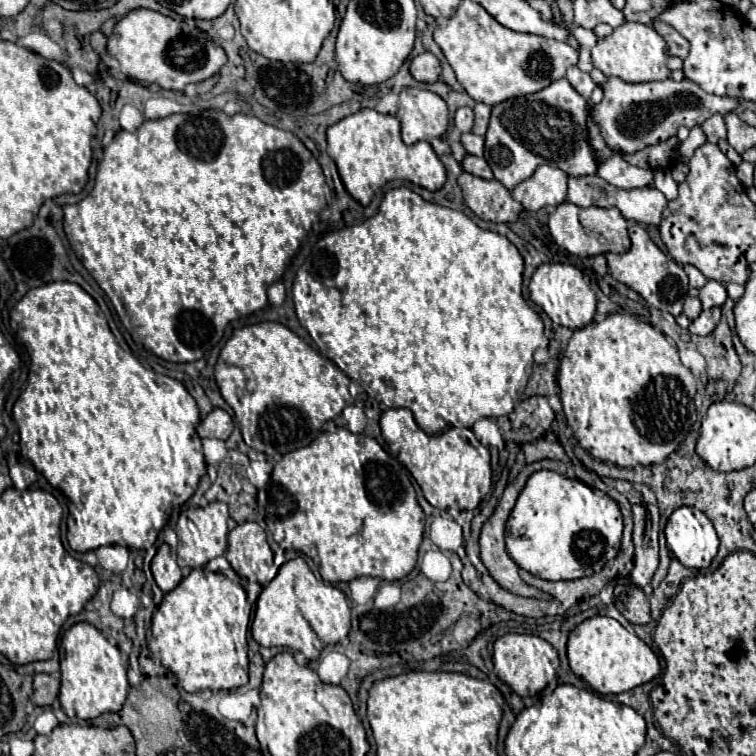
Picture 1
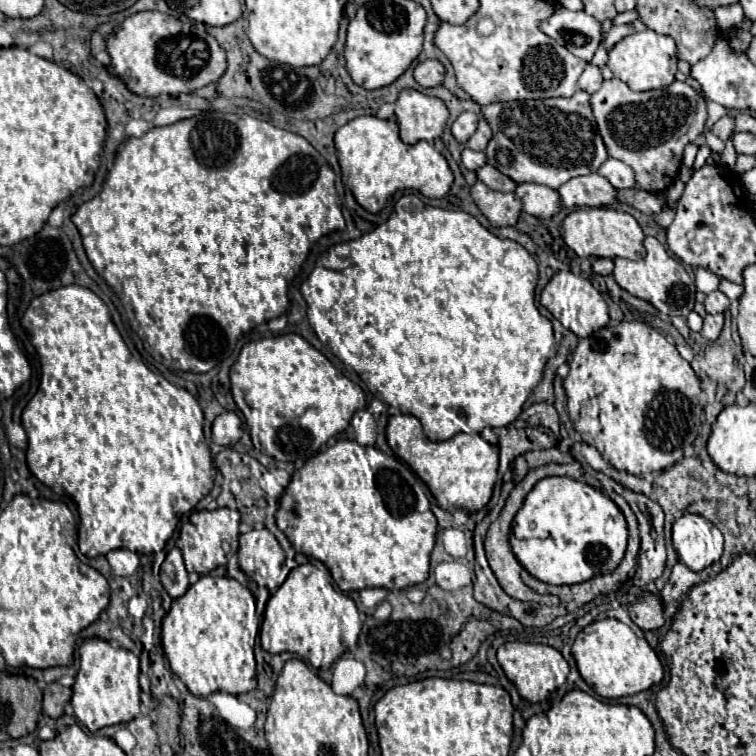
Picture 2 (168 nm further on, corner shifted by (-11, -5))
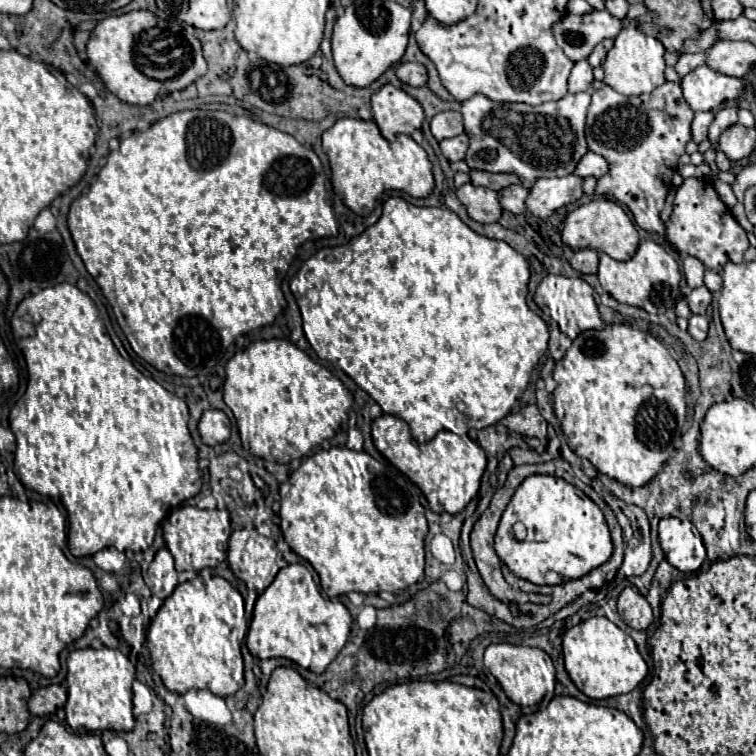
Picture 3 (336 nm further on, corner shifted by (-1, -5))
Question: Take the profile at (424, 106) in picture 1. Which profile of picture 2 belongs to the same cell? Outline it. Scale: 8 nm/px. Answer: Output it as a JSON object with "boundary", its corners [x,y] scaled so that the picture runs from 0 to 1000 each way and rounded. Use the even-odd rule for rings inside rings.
{"boundary":[[[536,118],[522,136],[522,157],[530,171],[530,184],[538,192],[554,187],[570,189],[586,179],[594,147],[583,131],[560,126],[549,118]]]}

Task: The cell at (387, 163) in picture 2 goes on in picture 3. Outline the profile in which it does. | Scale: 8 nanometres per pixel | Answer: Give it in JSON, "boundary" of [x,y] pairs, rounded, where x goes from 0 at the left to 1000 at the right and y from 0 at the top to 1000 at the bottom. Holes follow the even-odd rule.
{"boundary":[[[464,155],[448,157],[427,176],[427,200],[435,208],[440,253],[478,287],[485,287],[493,279],[496,266],[507,253],[536,253],[544,261],[565,261],[573,253],[575,239],[562,197],[554,194],[541,179],[528,179],[520,189],[512,187],[501,176],[496,160]]]}

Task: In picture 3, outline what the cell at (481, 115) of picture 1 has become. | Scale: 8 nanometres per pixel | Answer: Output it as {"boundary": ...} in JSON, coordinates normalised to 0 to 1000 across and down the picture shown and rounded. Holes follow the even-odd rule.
{"boundary":[[[612,176],[612,179],[604,179],[604,181],[597,181],[597,184],[586,184],[581,189],[586,205],[591,208],[594,216],[599,213],[612,213],[615,210],[615,202],[618,202],[618,194],[620,194],[620,181]]]}

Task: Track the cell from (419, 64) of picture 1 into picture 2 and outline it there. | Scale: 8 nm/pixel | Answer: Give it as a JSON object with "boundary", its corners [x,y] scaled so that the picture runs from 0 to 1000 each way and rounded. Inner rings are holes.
{"boundary":[[[565,78],[549,89],[549,107],[557,115],[578,115],[589,104],[589,89],[578,78]]]}

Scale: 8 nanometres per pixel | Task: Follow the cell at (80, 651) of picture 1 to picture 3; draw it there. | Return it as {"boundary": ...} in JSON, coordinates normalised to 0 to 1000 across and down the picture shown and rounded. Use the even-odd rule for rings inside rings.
{"boundary":[[[102,858],[94,861],[89,890],[91,925],[86,933],[89,956],[99,970],[118,970],[131,964],[144,967],[173,967],[179,959],[176,933],[173,933],[173,903],[179,898],[179,882],[157,858]]]}

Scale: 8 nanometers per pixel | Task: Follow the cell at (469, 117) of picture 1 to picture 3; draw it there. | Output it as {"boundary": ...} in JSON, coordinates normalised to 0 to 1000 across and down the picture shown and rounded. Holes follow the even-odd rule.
{"boundary":[[[583,147],[570,157],[570,176],[578,187],[612,176],[612,157],[607,147]]]}

